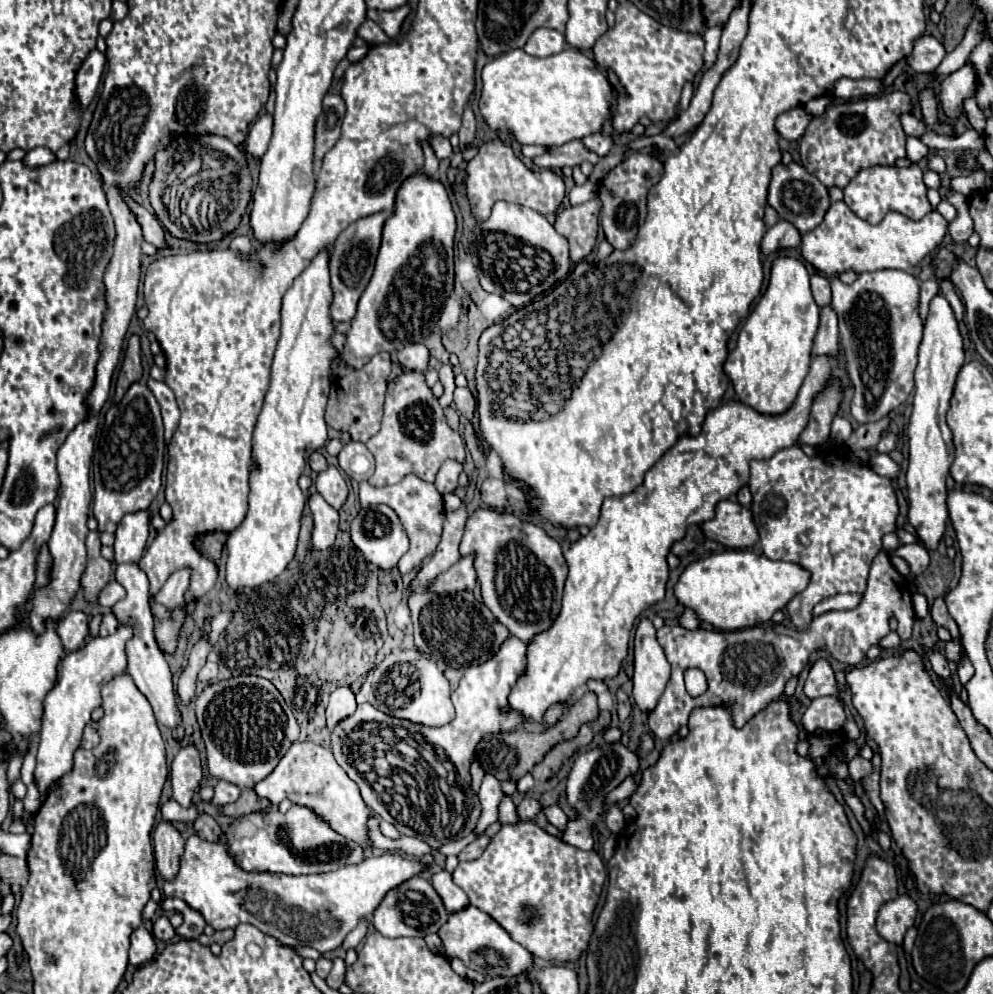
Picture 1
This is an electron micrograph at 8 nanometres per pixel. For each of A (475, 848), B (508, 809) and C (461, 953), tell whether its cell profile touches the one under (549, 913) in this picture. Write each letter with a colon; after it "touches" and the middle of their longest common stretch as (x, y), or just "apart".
A: touches (480, 855)
B: touches (509, 823)
C: touches (503, 929)

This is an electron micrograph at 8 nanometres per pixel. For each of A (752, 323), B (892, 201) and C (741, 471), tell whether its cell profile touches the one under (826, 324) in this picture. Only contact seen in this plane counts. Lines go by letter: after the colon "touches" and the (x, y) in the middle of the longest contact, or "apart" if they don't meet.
A: touches (816, 332)
B: apart
C: touches (822, 356)

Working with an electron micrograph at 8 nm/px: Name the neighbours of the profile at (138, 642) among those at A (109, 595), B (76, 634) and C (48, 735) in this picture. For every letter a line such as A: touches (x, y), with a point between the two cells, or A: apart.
A: touches (123, 589)
B: apart
C: touches (127, 642)

